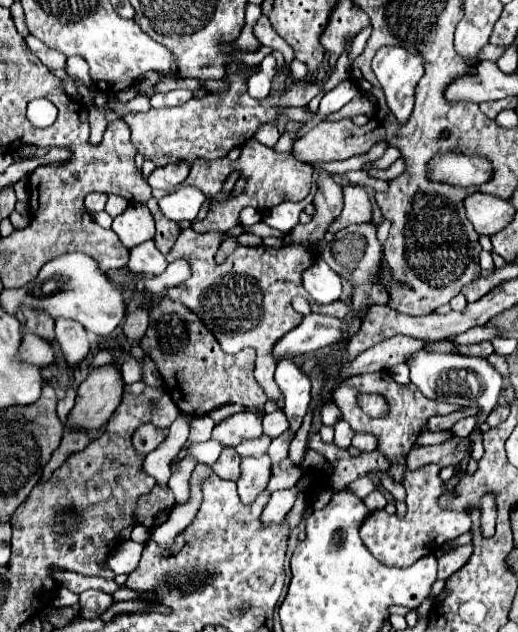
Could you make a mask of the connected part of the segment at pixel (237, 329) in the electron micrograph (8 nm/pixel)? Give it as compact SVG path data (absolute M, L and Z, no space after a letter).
M192 228L182 230L168 256L186 256L192 262L192 278L178 288L166 290L166 296L190 308L214 334L224 352L236 354L246 346L254 348L258 352L258 384L264 388L268 398L282 400L274 382L276 362L272 360L270 350L276 340L280 340L290 328L298 326L304 318L292 308L292 298L306 298L302 274L316 262L316 248L304 244L286 244L278 250L266 246L238 246L226 262L216 264L214 254L222 240L222 232L198 234Z

